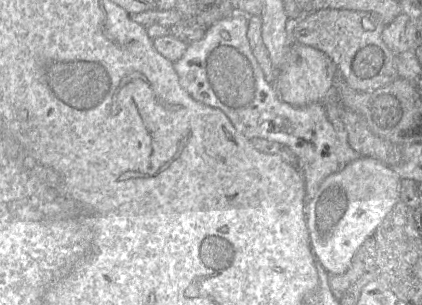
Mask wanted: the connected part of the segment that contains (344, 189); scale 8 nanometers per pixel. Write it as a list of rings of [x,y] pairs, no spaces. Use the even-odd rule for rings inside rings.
[[[360,157],[345,165],[345,167],[339,172],[329,175],[320,184],[314,197],[310,200],[310,202],[306,203],[305,213],[307,218],[307,227],[309,231],[311,247],[315,259],[318,259],[320,261],[322,266],[329,274],[334,274],[334,275],[343,274],[349,269],[352,262],[352,258],[354,257],[356,251],[359,249],[359,247],[363,244],[363,242],[368,237],[373,236],[376,228],[381,224],[385,216],[389,213],[389,211],[393,208],[393,206],[400,201],[400,182],[401,182],[401,178],[394,168],[389,167],[384,163],[382,163],[381,161],[374,158]]]

